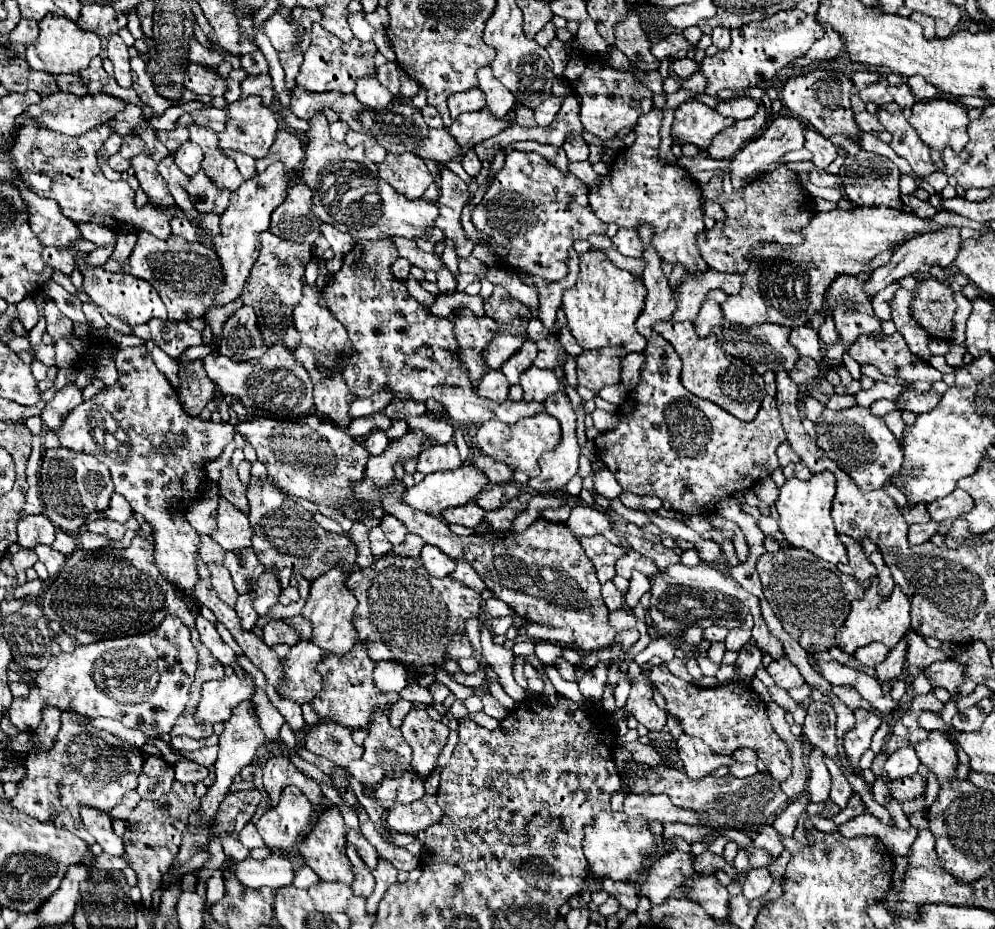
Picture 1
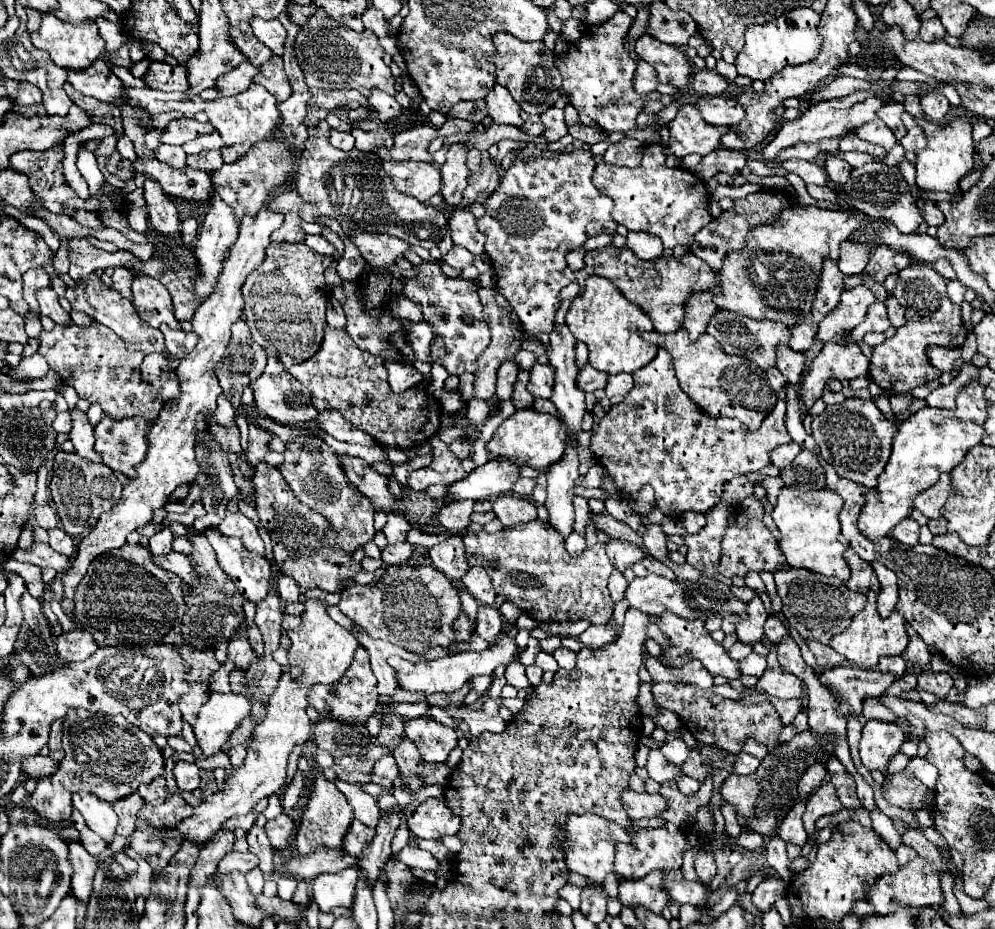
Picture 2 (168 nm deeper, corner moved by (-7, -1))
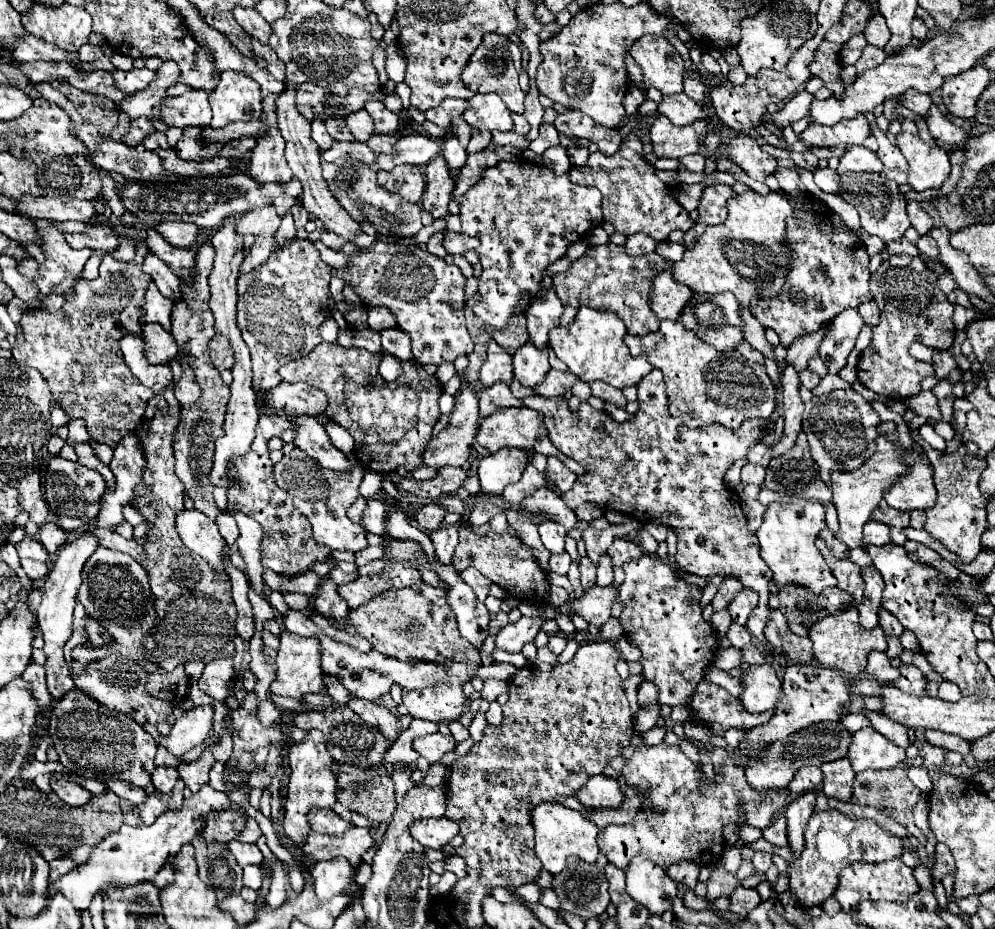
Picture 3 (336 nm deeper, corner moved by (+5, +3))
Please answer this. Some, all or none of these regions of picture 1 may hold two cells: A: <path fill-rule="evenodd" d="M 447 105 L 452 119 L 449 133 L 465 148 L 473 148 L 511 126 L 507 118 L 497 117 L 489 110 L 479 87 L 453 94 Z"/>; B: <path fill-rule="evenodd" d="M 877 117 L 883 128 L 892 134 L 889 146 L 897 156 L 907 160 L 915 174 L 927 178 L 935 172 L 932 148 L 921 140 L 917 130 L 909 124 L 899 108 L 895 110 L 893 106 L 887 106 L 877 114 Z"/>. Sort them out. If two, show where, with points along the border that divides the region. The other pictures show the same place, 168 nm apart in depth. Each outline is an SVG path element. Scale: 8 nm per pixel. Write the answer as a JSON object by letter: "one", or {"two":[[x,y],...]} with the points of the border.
{"A":{"two":[[486,107],[475,111],[464,111],[452,119]]},"B":"one"}

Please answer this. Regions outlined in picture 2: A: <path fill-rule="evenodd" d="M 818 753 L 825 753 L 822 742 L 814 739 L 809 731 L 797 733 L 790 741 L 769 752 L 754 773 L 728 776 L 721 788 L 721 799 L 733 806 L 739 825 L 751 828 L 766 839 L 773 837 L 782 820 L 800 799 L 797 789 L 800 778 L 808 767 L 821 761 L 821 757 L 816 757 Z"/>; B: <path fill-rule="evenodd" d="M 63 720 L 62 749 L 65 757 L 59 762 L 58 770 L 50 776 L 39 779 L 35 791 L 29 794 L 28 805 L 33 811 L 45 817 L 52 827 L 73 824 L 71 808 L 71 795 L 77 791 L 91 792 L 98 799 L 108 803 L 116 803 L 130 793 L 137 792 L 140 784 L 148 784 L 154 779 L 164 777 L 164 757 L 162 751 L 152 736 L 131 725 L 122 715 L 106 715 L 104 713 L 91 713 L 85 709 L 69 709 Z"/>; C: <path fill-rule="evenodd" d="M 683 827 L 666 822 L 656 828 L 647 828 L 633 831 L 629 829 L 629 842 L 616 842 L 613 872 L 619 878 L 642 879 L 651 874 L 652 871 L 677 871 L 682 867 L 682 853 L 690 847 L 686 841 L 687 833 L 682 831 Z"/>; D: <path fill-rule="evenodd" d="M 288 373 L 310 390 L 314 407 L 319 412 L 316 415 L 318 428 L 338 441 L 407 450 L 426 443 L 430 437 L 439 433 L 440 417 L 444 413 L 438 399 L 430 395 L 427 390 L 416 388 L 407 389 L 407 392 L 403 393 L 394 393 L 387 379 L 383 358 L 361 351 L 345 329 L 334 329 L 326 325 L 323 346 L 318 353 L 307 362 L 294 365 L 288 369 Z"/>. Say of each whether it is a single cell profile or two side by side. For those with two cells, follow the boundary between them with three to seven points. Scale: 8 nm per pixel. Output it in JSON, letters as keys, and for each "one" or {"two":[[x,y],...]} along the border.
{"A":"one","B":"one","C":"one","D":{"two":[[319,412],[334,408],[354,426],[367,432],[378,444]]}}

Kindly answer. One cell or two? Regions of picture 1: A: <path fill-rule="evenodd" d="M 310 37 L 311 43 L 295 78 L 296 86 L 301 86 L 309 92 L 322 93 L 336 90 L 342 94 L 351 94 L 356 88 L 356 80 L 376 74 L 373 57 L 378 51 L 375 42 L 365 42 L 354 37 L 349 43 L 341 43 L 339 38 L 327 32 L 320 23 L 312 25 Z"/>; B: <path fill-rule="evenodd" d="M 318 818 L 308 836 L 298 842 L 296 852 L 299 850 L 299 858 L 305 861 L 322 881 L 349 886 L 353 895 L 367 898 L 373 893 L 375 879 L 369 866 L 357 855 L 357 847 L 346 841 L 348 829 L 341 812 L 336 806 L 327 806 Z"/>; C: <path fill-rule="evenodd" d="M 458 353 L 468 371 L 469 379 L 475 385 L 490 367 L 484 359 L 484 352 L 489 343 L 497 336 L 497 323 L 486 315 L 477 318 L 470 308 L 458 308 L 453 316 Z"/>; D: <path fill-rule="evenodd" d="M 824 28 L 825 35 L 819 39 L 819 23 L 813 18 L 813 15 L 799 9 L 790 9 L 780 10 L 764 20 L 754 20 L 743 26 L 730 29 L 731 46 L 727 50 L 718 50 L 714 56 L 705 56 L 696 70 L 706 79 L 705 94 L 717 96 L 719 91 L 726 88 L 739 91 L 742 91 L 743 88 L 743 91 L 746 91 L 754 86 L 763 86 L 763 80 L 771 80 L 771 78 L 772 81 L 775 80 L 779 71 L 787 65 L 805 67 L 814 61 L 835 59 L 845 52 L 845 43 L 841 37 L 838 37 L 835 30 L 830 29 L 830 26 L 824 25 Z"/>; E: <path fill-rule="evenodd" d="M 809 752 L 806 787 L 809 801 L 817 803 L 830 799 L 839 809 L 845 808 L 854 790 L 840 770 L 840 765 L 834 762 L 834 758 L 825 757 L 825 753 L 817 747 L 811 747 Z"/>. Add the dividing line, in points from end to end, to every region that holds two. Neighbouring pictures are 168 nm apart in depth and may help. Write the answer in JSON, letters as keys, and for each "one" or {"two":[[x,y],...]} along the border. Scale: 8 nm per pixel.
{"A":"one","B":{"two":[[346,841],[345,853],[354,875],[350,886]]},"C":"one","D":{"two":[[820,39],[817,39],[792,64]]},"E":{"two":[[825,757],[823,761],[830,775],[828,798]]}}

